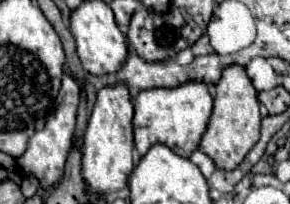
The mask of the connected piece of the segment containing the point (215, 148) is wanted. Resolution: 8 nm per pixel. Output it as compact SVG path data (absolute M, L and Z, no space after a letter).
M231 65L223 71L219 83L215 85L213 113L211 113L207 131L201 137L199 149L215 161L217 169L231 171L243 161L243 157L259 141L259 123L261 123L261 115L259 115L257 91L251 79L247 77L245 69L239 65Z

